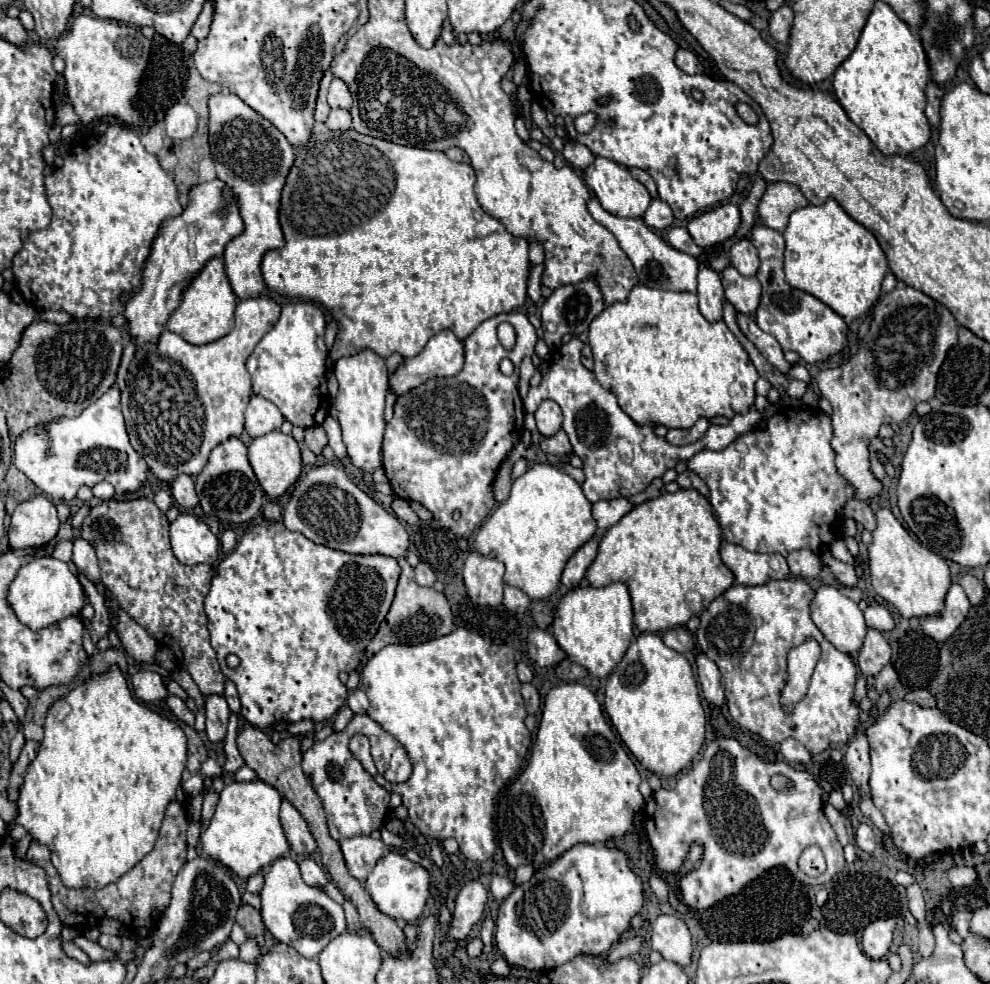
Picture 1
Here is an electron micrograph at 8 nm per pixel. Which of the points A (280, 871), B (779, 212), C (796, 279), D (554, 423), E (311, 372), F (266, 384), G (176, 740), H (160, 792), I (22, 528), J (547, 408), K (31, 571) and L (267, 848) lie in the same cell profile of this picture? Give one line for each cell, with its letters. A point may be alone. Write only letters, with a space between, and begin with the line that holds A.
A
B
C
D J
E F
G H
I
K
L

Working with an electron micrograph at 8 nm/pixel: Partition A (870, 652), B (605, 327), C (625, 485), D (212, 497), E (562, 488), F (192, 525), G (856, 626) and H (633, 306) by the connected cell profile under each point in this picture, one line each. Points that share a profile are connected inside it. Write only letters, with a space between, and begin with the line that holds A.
A
B H
C
D
E
F
G

